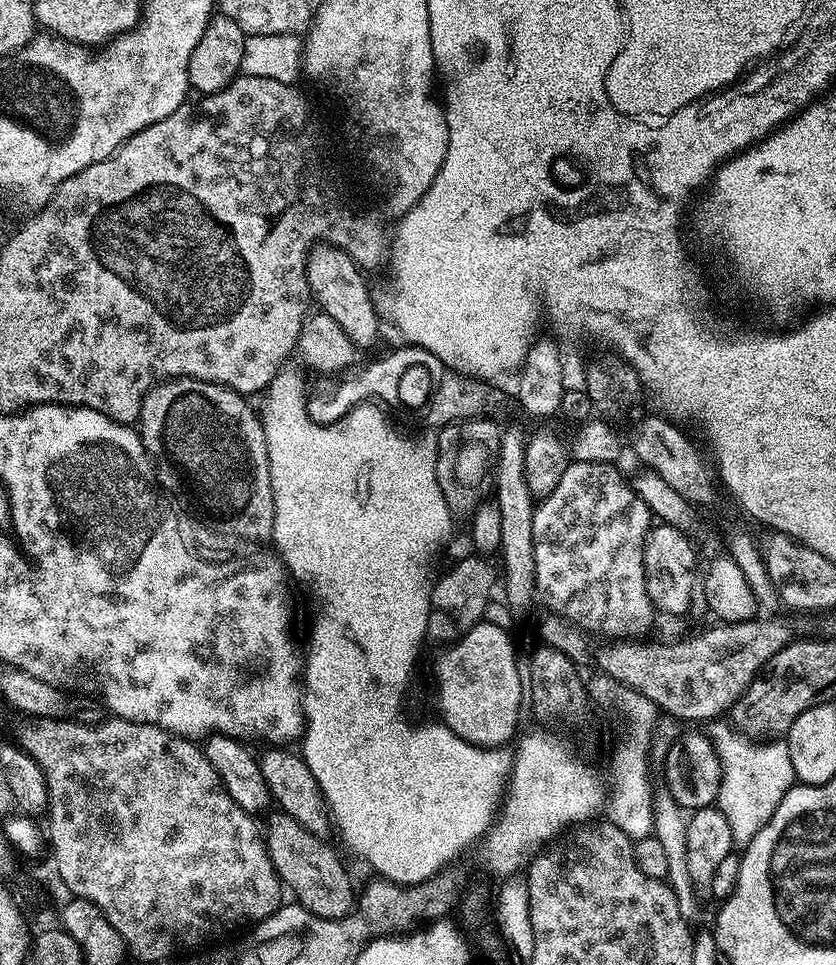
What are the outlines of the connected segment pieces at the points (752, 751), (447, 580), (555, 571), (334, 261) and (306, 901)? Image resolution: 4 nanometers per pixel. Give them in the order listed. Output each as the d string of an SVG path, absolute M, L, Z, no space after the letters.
M723 719L707 721L704 733L720 760L720 788L716 806L730 824L733 843L745 847L770 822L778 802L797 783L794 766L790 763L790 750L783 739L755 742L741 736Z
M471 554L465 560L460 560L444 577L432 585L432 613L428 615L428 635L427 639L431 640L448 640L444 642L455 642L461 636L465 636L475 624L481 623L485 619L484 611L488 608L488 603L492 600L492 587L497 587L498 576L492 573L492 568L487 559L479 554Z
M578 461L569 463L568 469L562 474L558 486L554 486L554 494L550 494L545 500L535 505L534 514L534 574L536 575L536 591L539 599L544 600L549 613L561 616L569 625L575 626L585 634L593 632L596 636L608 636L612 642L636 642L652 628L652 616L654 609L650 602L650 594L646 594L646 574L644 573L644 543L648 540L648 534L654 524L651 510L638 498L633 490L629 477L619 472L615 463L599 464L598 462Z
M317 242L308 250L306 278L311 299L320 303L319 311L334 319L357 346L372 344L382 321L372 302L372 288L364 281L365 273L341 248L334 244Z
M279 810L273 811L268 818L266 843L270 862L280 877L281 885L296 895L293 896L295 903L310 914L327 920L340 920L343 916L353 915L358 892L355 887L352 889L352 876L340 861L339 854L327 844L329 841L323 836L310 834L310 830Z

